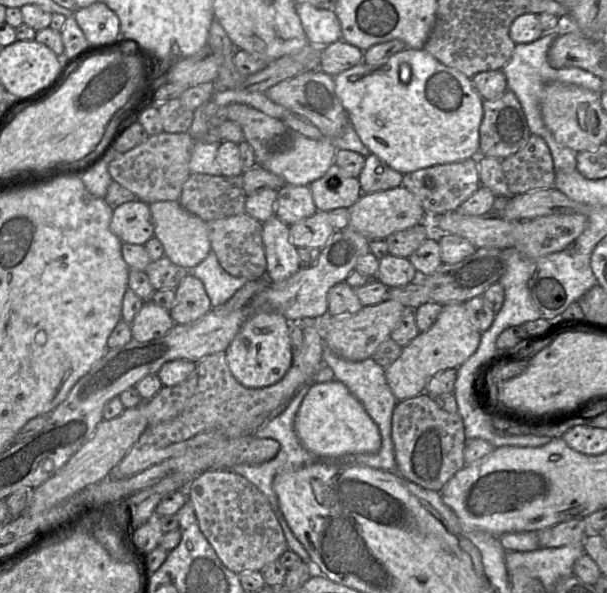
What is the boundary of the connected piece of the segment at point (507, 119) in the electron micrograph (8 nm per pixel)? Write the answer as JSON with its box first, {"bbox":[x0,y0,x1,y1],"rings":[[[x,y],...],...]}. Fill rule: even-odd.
{"bbox":[479,90,530,159],"rings":[[[506,90],[495,100],[483,100],[483,119],[479,127],[479,156],[505,159],[522,149],[530,134],[523,108],[512,91]]]}

